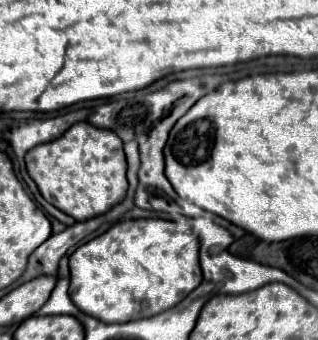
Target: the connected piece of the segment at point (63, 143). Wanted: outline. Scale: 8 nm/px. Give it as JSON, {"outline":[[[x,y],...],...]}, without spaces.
{"outline":[[[87,121],[75,123],[59,139],[31,149],[25,155],[25,165],[43,199],[75,221],[107,213],[127,191],[127,163],[121,139],[113,131],[97,129]]]}

